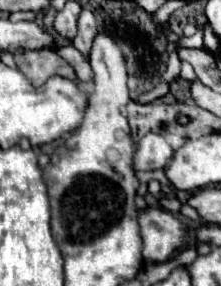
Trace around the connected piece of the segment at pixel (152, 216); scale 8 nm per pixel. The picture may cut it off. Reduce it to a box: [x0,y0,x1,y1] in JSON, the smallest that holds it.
[139,206,187,262]

